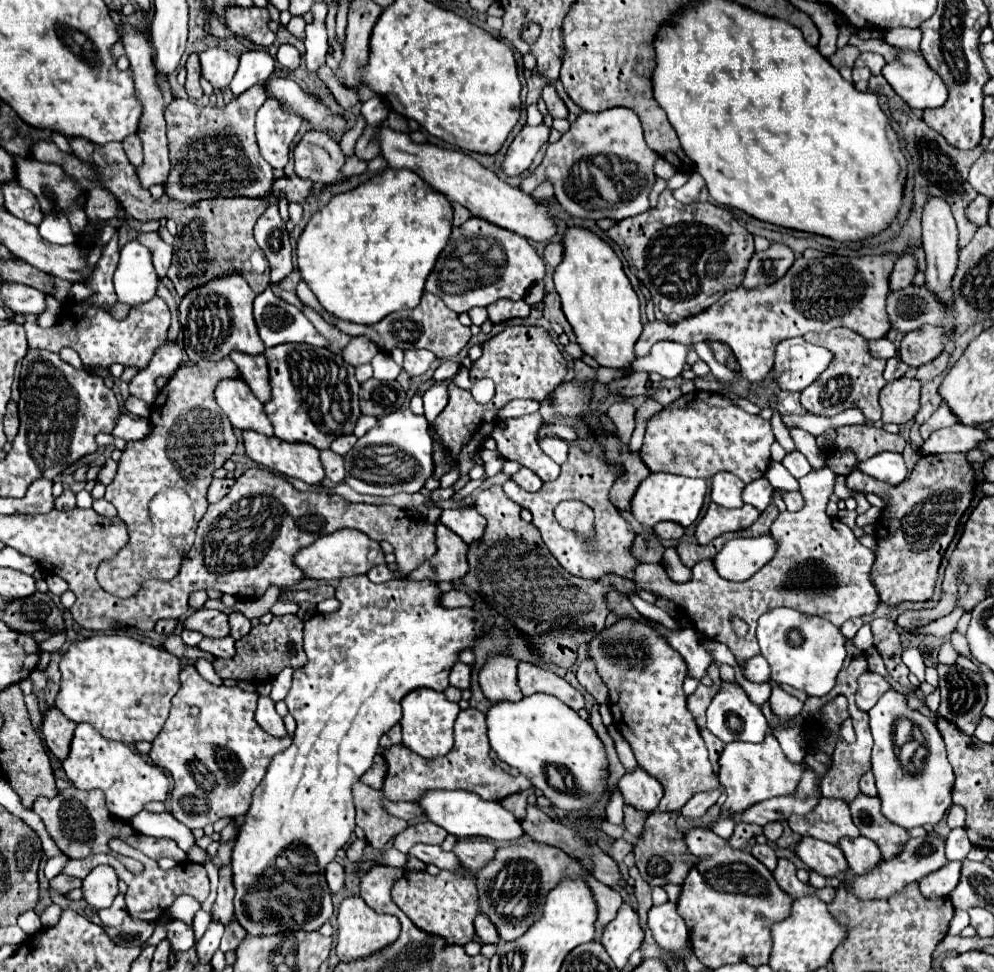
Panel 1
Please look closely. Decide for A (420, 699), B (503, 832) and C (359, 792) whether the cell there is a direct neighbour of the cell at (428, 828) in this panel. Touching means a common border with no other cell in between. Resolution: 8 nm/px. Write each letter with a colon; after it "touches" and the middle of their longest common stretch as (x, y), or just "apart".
A: apart
B: touches (437, 824)
C: touches (401, 831)

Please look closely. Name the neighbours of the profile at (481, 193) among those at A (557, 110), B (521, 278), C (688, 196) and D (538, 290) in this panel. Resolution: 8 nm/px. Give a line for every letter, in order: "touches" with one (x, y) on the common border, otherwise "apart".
A: apart
B: touches (500, 227)
C: apart
D: apart

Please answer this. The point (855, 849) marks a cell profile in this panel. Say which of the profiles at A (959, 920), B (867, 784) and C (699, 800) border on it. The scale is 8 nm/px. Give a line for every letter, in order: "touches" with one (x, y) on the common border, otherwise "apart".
A: apart
B: apart
C: apart

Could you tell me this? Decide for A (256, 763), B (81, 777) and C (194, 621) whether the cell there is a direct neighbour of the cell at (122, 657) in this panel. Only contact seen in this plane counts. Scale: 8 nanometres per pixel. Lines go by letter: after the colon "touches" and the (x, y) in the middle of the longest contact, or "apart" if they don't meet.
A: touches (171, 703)
B: touches (102, 736)
C: apart

